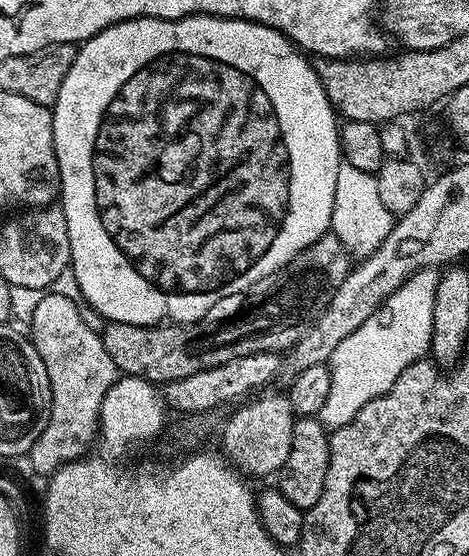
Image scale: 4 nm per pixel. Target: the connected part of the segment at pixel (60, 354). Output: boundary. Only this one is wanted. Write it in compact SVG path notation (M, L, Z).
M45 291L42 302L34 306L30 339L38 350L38 358L42 358L46 366L52 391L50 418L46 430L42 430L34 442L30 459L33 470L48 478L64 464L87 456L95 445L100 431L102 400L110 386L116 384L118 373L110 354L106 354L100 332L90 330L90 326L82 322L74 302L57 292Z

